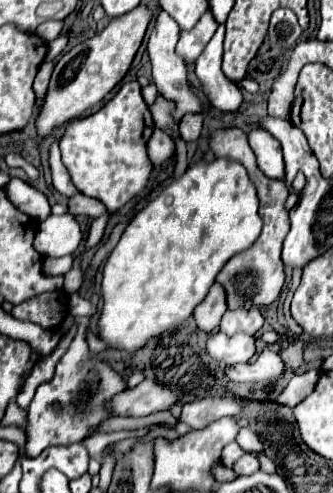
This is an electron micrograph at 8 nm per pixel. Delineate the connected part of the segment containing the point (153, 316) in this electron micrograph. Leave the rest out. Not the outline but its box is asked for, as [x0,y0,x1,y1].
[97,159,259,355]

